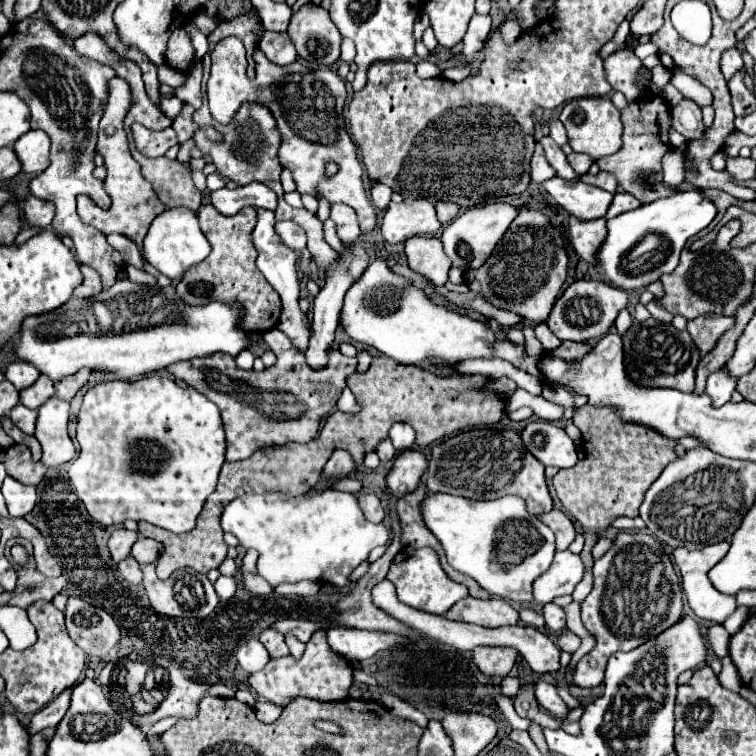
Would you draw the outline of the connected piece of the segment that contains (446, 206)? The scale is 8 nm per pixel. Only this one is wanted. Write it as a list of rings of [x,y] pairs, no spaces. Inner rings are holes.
[[[438,202],[436,204],[436,212],[438,212],[438,220],[442,224],[448,224],[448,222],[452,222],[458,216],[460,206],[454,204],[454,202]]]

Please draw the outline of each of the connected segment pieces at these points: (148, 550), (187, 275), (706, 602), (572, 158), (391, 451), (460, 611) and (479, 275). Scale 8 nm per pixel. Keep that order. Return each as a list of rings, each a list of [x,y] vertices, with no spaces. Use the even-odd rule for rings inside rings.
[[[140,536],[132,546],[132,556],[140,564],[154,564],[160,558],[160,554],[162,554],[162,544],[144,536]]]
[[[206,204],[198,210],[196,216],[200,220],[204,236],[212,246],[212,252],[208,254],[208,260],[202,260],[200,264],[196,264],[196,268],[184,272],[182,280],[176,284],[176,294],[182,300],[188,300],[188,304],[208,304],[212,300],[234,304],[236,300],[240,300],[248,312],[246,328],[258,332],[272,330],[280,316],[280,298],[256,268],[258,252],[252,244],[256,208],[242,208],[236,216],[222,216],[212,204]]]
[[[720,542],[720,544],[710,544],[702,550],[686,550],[686,548],[674,550],[674,560],[676,560],[676,564],[680,568],[680,574],[682,574],[682,588],[686,592],[686,598],[688,598],[688,604],[690,604],[692,612],[698,618],[714,622],[714,624],[722,624],[736,610],[736,596],[716,592],[716,588],[712,586],[712,582],[708,578],[708,572],[728,554],[728,548],[730,548],[728,542]]]
[[[568,154],[568,162],[570,162],[570,166],[582,176],[582,174],[586,174],[588,172],[588,168],[590,168],[590,164],[594,162],[590,156],[586,156],[586,154]]]
[[[386,438],[386,440],[382,440],[382,442],[378,444],[378,448],[376,448],[376,454],[380,456],[380,460],[382,460],[382,462],[388,462],[388,460],[392,460],[392,458],[396,456],[396,448],[392,446],[390,438]]]
[[[464,598],[456,602],[448,612],[448,620],[478,624],[484,628],[500,628],[500,626],[514,626],[518,624],[518,612],[512,604],[502,598],[478,600],[478,598]]]
[[[528,206],[520,208],[508,232],[496,244],[492,256],[476,270],[468,272],[466,284],[472,292],[480,292],[496,308],[520,314],[528,322],[544,322],[566,282],[568,254],[564,250],[562,234],[550,224],[548,216]]]

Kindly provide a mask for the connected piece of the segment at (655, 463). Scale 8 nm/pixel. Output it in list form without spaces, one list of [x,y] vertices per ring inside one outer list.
[[[590,404],[578,408],[574,412],[572,422],[580,428],[582,432],[582,440],[584,440],[584,460],[580,460],[574,468],[570,470],[560,470],[552,484],[556,488],[556,494],[560,498],[560,502],[564,504],[564,508],[582,524],[584,528],[584,538],[586,538],[586,546],[582,550],[580,556],[592,556],[590,550],[598,540],[598,534],[604,532],[610,526],[610,520],[616,516],[628,516],[628,518],[636,518],[638,516],[638,508],[644,500],[646,490],[652,486],[652,482],[662,474],[662,470],[676,460],[676,452],[674,440],[668,440],[664,436],[660,436],[658,432],[654,432],[652,428],[644,428],[638,424],[628,424],[622,422],[620,416],[616,416],[616,412],[608,410],[608,408],[592,408]]]

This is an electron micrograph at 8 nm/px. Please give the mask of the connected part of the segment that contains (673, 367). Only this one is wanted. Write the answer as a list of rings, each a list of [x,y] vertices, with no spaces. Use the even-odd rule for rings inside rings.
[[[648,318],[646,322],[634,322],[622,336],[622,340],[624,364],[628,366],[628,374],[632,376],[632,380],[642,386],[676,388],[680,392],[694,390],[694,376],[700,362],[700,352],[686,330],[676,330],[672,324],[662,324],[654,318]]]

